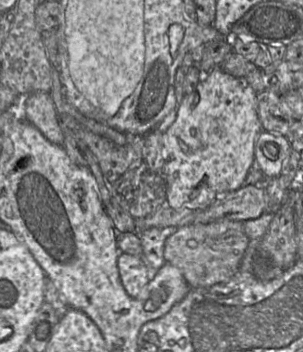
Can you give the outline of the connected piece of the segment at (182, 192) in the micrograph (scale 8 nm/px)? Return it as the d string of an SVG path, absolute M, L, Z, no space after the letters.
M220 66L215 67L208 77L198 83L196 89L189 95L183 97L182 102L176 108L175 121L163 133L163 160L162 176L166 183L166 204L172 209L180 208L205 208L213 203L216 199L238 190L246 180L249 170L255 159L254 148L258 135L263 131L258 114L257 114L257 93L244 80L244 78L236 78L225 73Z

